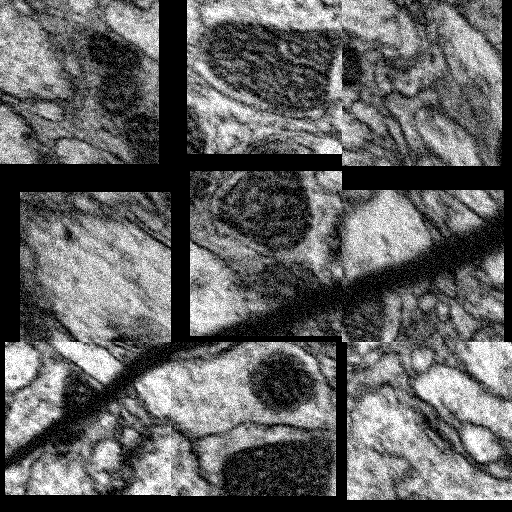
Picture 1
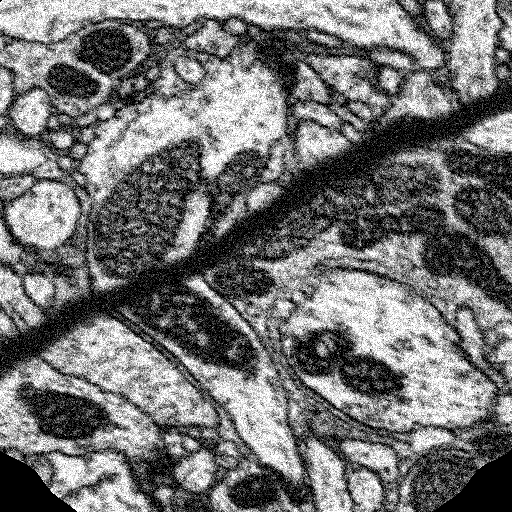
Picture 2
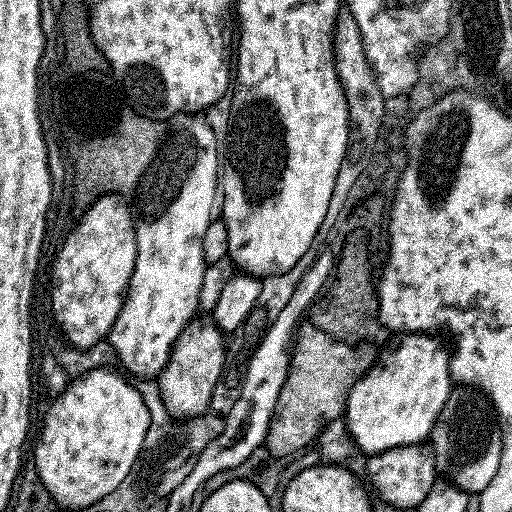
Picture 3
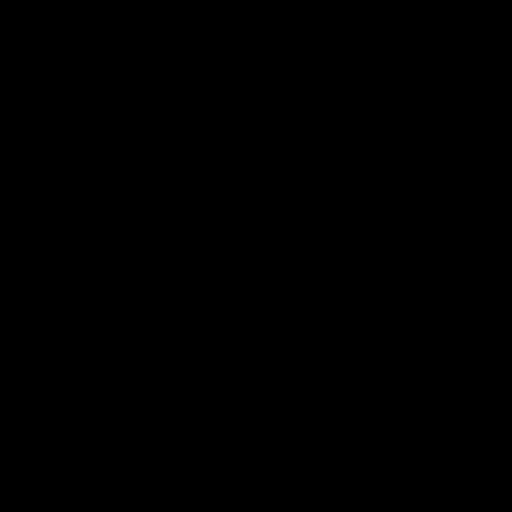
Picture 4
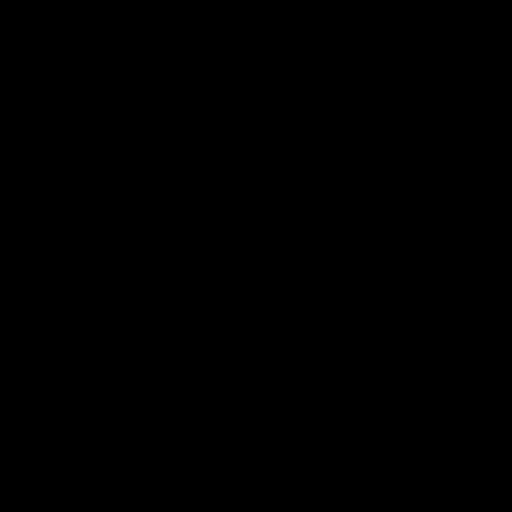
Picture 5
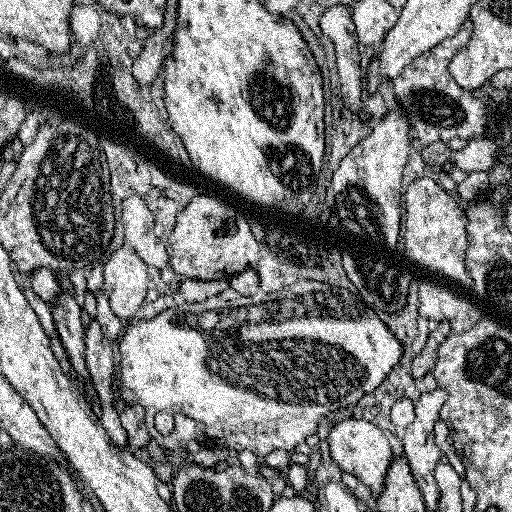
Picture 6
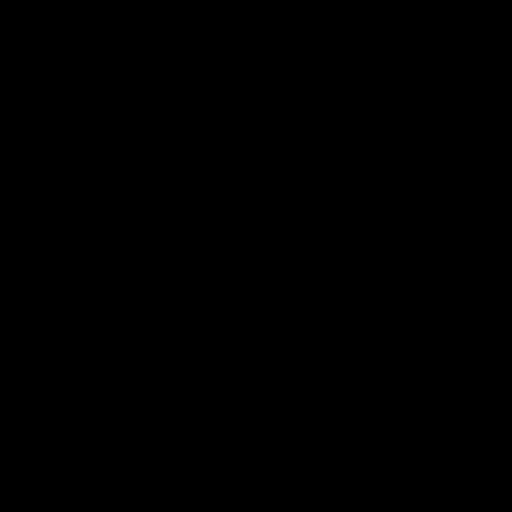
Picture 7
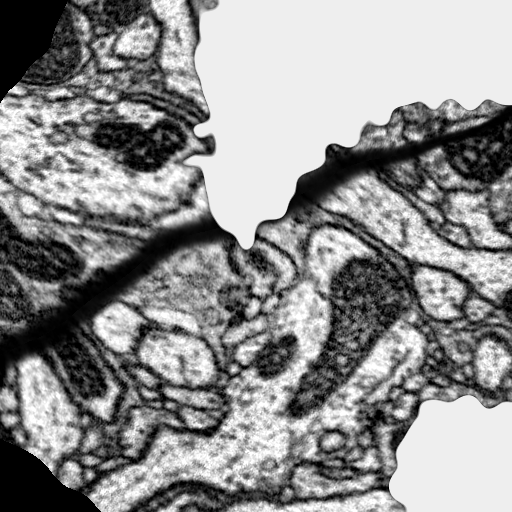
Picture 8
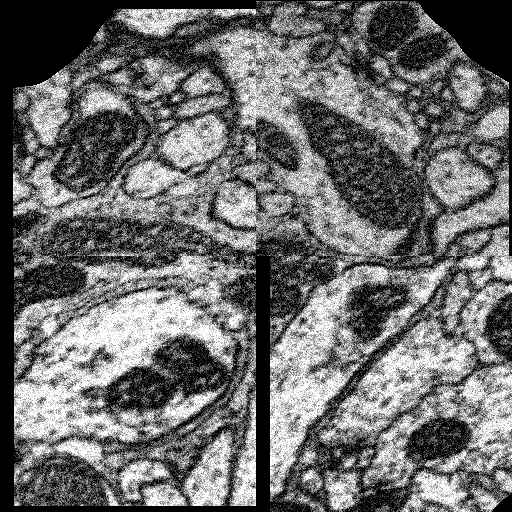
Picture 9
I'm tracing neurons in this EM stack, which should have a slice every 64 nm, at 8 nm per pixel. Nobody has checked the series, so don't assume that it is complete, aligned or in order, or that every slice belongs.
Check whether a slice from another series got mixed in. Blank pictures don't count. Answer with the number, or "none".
3

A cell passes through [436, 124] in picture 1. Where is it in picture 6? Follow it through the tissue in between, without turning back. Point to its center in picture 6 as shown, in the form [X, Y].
[100, 359]

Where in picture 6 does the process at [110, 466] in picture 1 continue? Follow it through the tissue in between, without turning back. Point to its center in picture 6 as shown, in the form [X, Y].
[480, 155]

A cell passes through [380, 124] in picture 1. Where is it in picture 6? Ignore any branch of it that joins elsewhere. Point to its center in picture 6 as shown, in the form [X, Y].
[112, 327]

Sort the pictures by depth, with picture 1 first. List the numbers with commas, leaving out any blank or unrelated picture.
1, 6, 2, 9, 8

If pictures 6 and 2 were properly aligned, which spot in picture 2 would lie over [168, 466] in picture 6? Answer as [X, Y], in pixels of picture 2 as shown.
[159, 43]

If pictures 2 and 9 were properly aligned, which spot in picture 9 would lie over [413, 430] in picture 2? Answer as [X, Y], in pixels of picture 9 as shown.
[101, 440]

